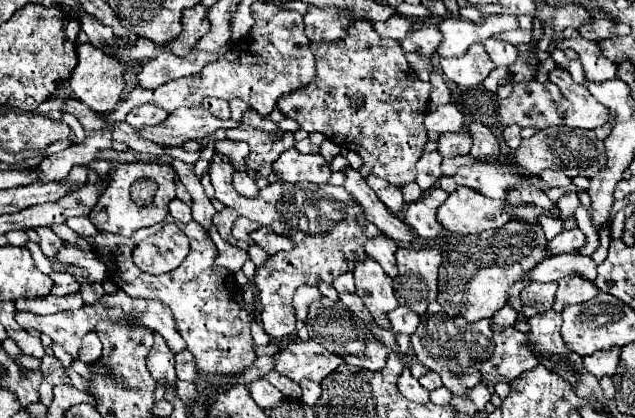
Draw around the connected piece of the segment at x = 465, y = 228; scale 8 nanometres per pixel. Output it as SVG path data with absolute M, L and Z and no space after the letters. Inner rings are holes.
M456 188L436 214L442 228L454 234L482 234L484 230L500 228L510 218L504 214L504 202L496 202L476 194L476 190Z

